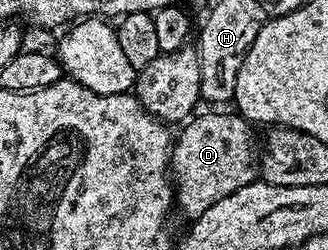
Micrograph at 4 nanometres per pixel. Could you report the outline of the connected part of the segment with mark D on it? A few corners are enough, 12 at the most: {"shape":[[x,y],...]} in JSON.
{"shape":[[192,115],[171,145],[187,218],[257,179],[252,125]]}

